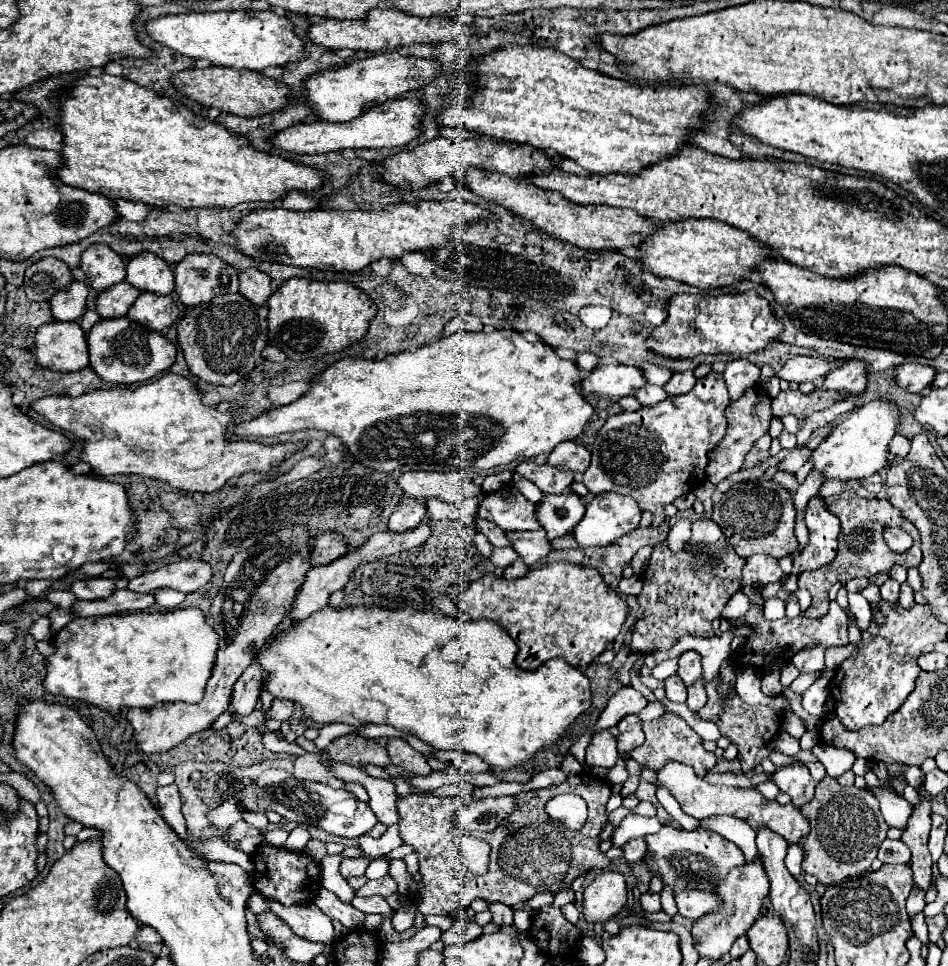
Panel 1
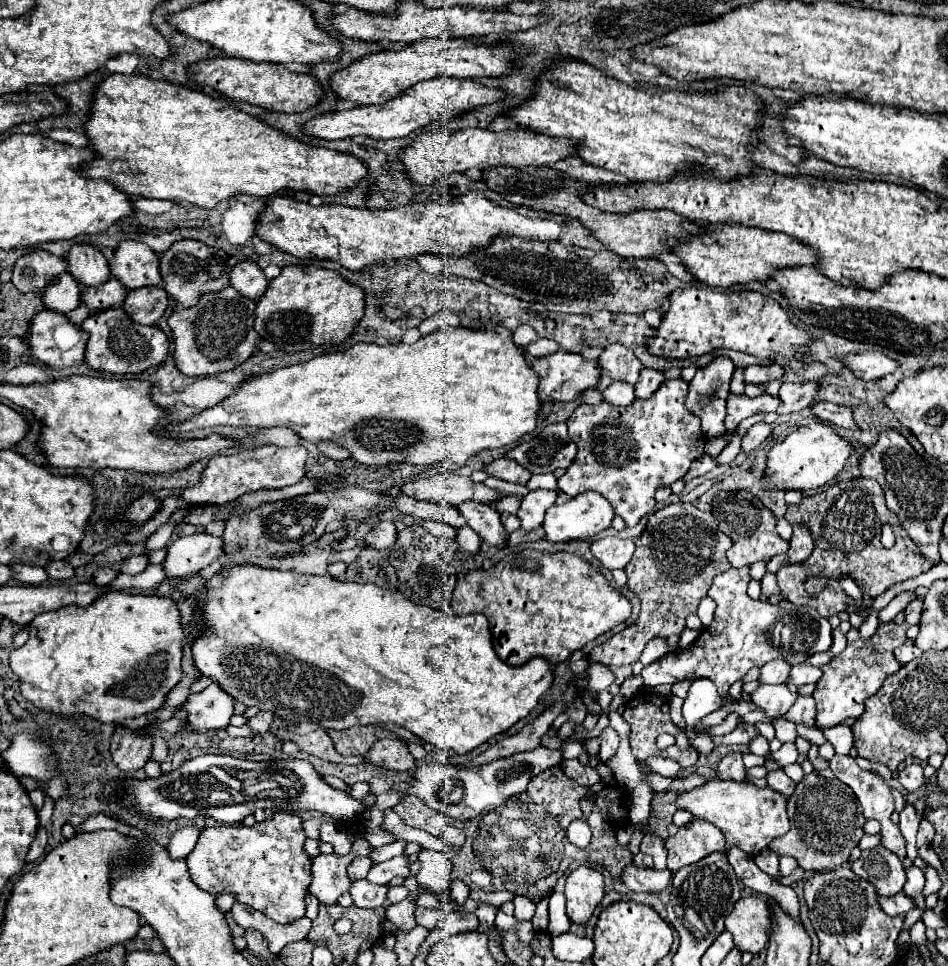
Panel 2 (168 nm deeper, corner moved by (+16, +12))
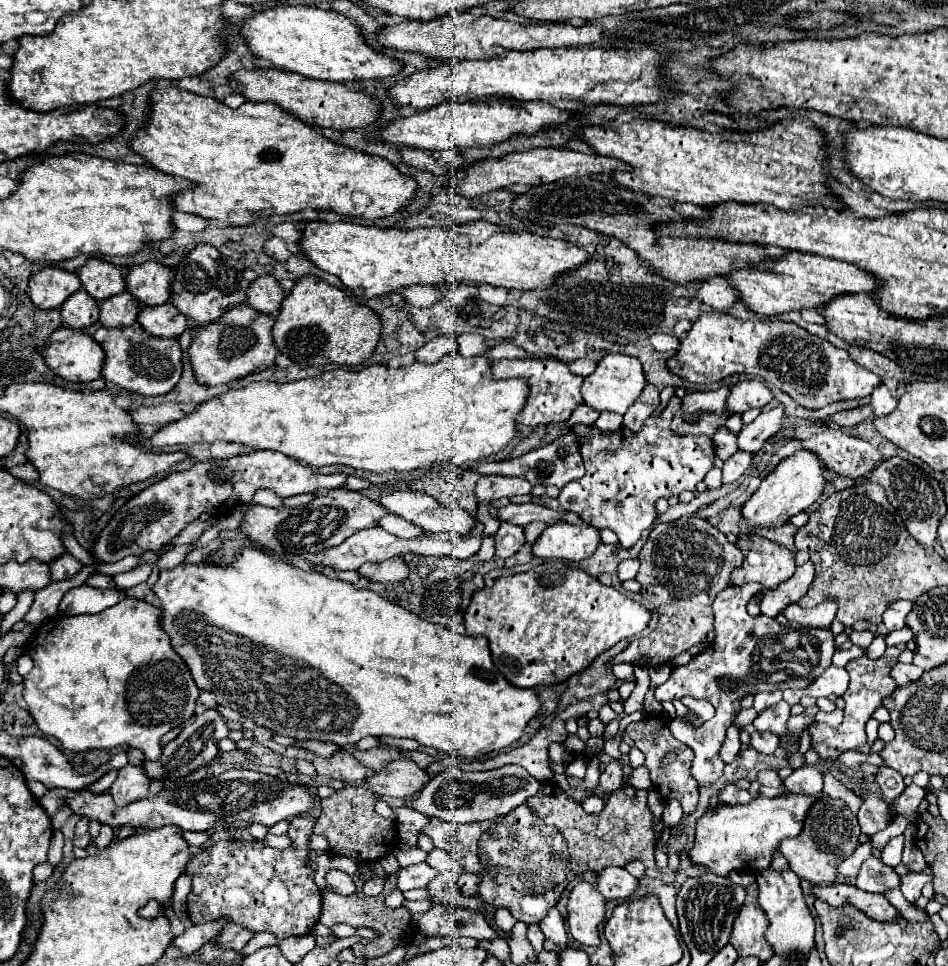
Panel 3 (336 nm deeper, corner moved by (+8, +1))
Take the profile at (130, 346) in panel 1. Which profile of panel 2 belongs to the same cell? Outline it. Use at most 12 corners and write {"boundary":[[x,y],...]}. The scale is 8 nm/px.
{"boundary":[[122,308],[94,312],[84,362],[100,372],[140,374],[166,360],[158,326]]}

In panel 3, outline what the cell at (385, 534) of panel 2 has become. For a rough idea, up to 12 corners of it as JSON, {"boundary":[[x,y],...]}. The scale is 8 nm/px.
{"boundary":[[404,559],[364,563],[360,575],[382,583],[408,577]]}

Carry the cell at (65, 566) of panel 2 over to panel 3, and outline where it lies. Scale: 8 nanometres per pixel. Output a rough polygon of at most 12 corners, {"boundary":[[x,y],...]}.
{"boundary":[[70,553],[50,563],[52,581],[74,577],[82,569]]}

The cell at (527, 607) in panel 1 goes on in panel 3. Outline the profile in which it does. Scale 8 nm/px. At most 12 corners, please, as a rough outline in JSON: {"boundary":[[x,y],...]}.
{"boundary":[[540,563],[478,589],[466,633],[516,687],[562,683],[650,611]]}

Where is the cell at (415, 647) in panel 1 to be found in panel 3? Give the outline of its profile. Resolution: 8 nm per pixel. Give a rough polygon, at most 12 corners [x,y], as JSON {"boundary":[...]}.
{"boundary":[[242,549],[160,571],[200,689],[274,733],[480,757],[488,639]]}

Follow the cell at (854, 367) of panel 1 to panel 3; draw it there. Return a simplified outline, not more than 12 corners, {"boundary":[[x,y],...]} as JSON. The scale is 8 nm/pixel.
{"boundary":[[784,405],[760,413],[738,433],[738,449],[758,451],[784,429]]}

